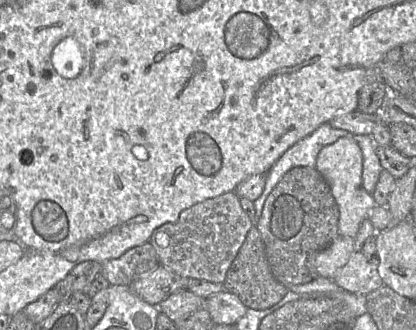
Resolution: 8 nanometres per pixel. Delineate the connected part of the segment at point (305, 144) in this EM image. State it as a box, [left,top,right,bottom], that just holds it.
[253,123,350,222]

